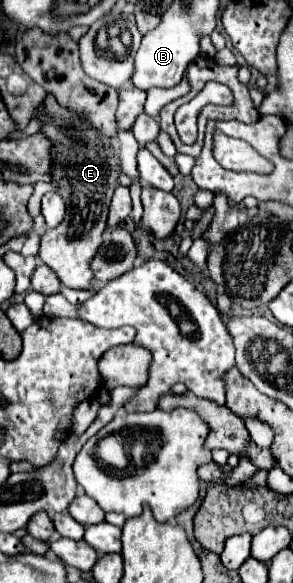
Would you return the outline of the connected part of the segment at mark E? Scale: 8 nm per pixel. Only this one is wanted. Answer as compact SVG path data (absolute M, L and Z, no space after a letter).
M46 94L46 102L38 106L34 120L40 120L42 126L38 134L46 134L54 142L54 170L52 182L58 186L58 194L66 202L66 216L54 228L44 232L40 244L40 258L50 266L60 282L68 288L90 288L92 272L90 260L102 244L102 232L106 228L110 198L116 190L120 176L120 154L112 146L110 138L102 138L98 132L92 132L74 110L66 110L54 94Z

